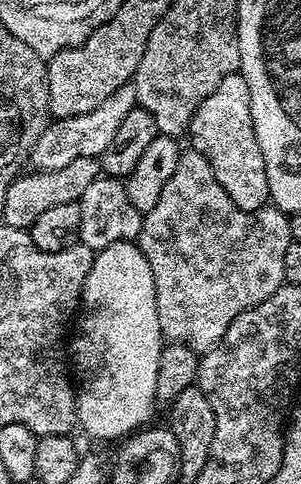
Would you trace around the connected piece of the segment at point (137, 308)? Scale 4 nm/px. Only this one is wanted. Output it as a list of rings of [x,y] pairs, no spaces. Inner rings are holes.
[[[137,241],[117,242],[116,244],[108,244],[108,248],[97,251],[94,256],[94,263],[88,272],[88,276],[84,280],[84,288],[82,289],[82,300],[80,303],[82,314],[77,319],[76,325],[72,330],[72,337],[68,342],[68,350],[72,355],[72,366],[78,369],[78,378],[76,374],[76,409],[78,412],[77,425],[83,426],[88,433],[94,438],[118,438],[125,439],[127,436],[135,433],[139,428],[145,427],[146,422],[150,418],[150,413],[156,407],[156,371],[160,369],[160,352],[164,345],[162,329],[160,328],[160,316],[156,308],[156,284],[152,280],[152,268],[148,264],[148,260],[144,260],[144,252],[138,247]]]

